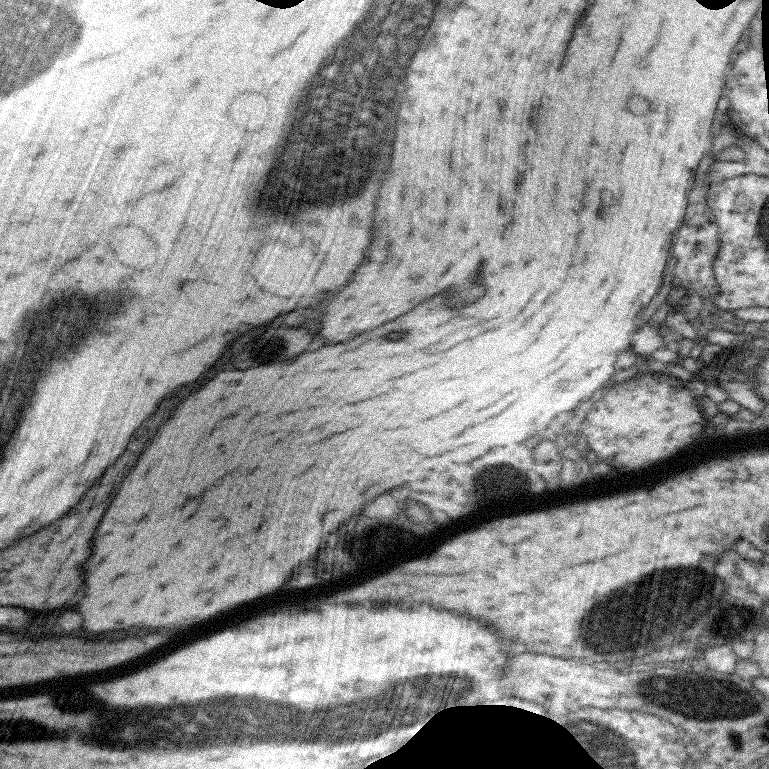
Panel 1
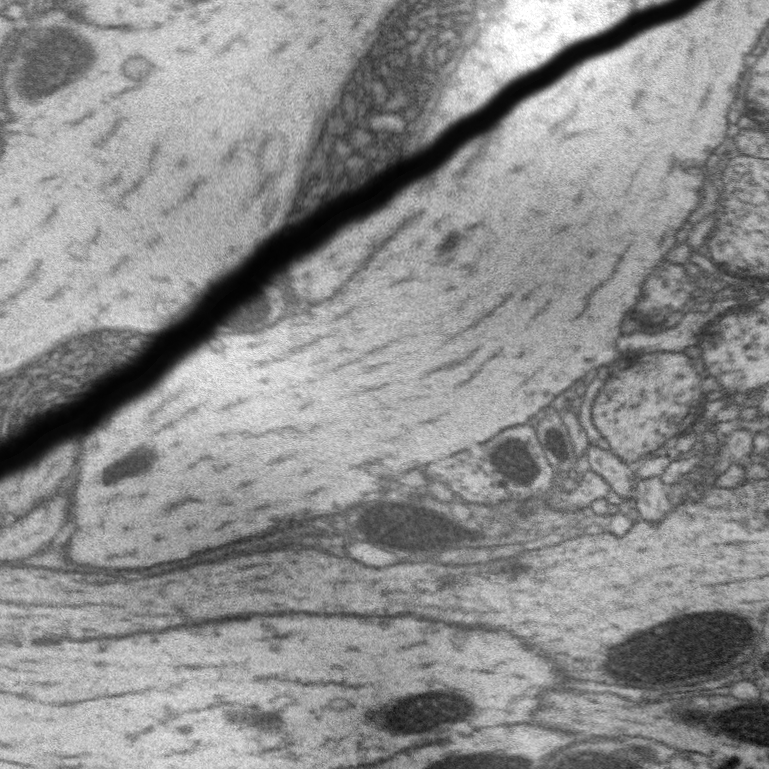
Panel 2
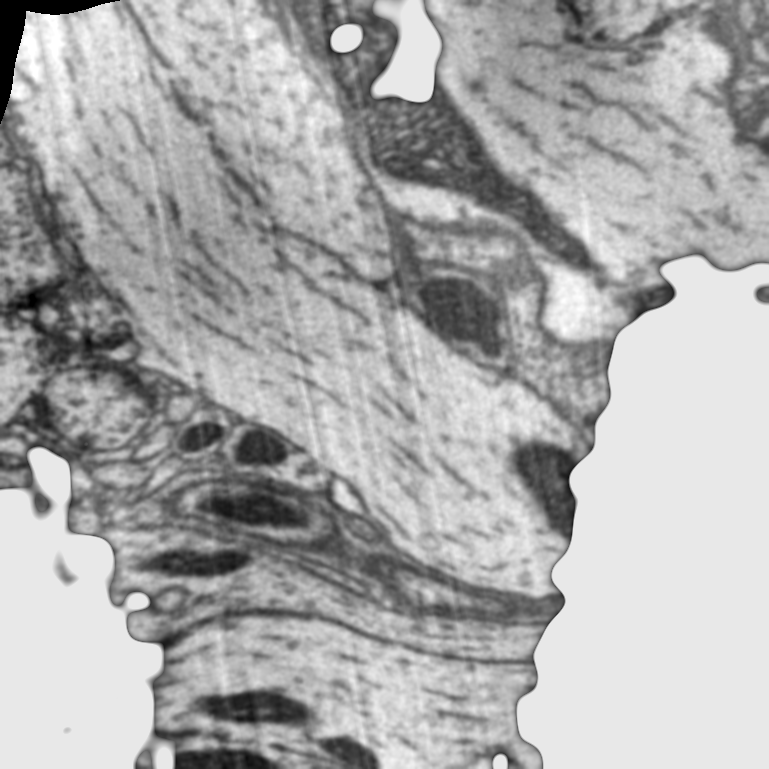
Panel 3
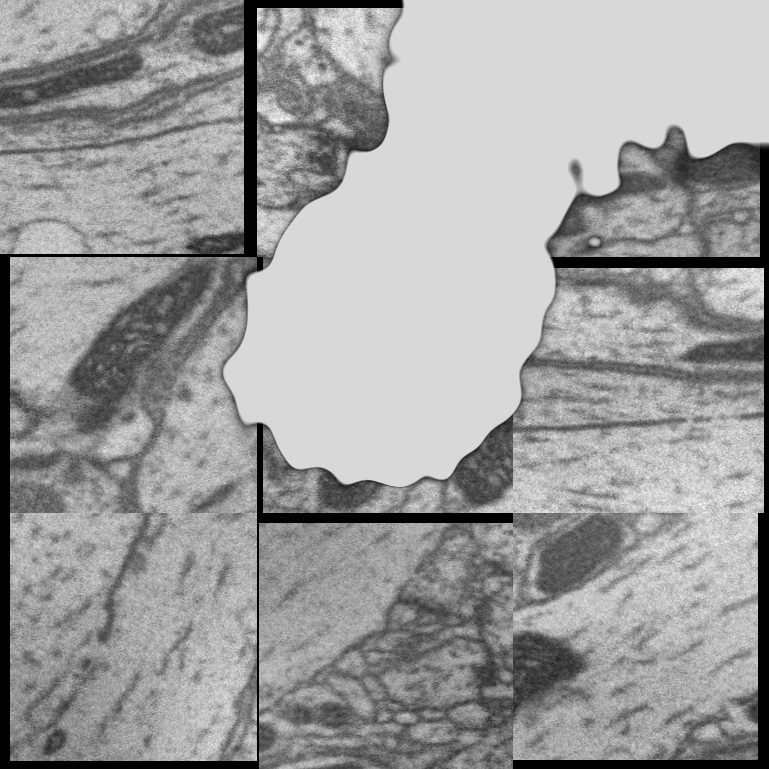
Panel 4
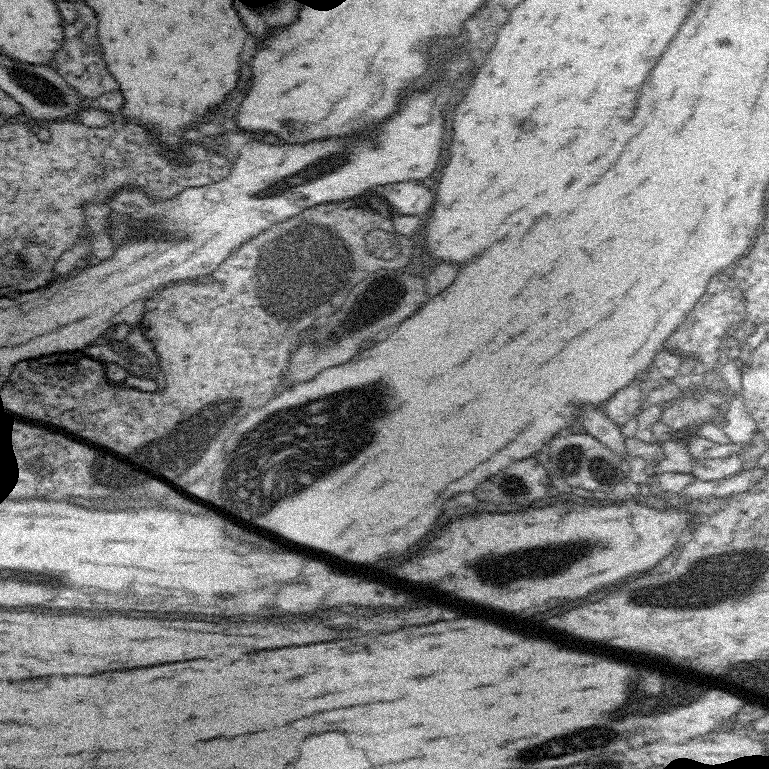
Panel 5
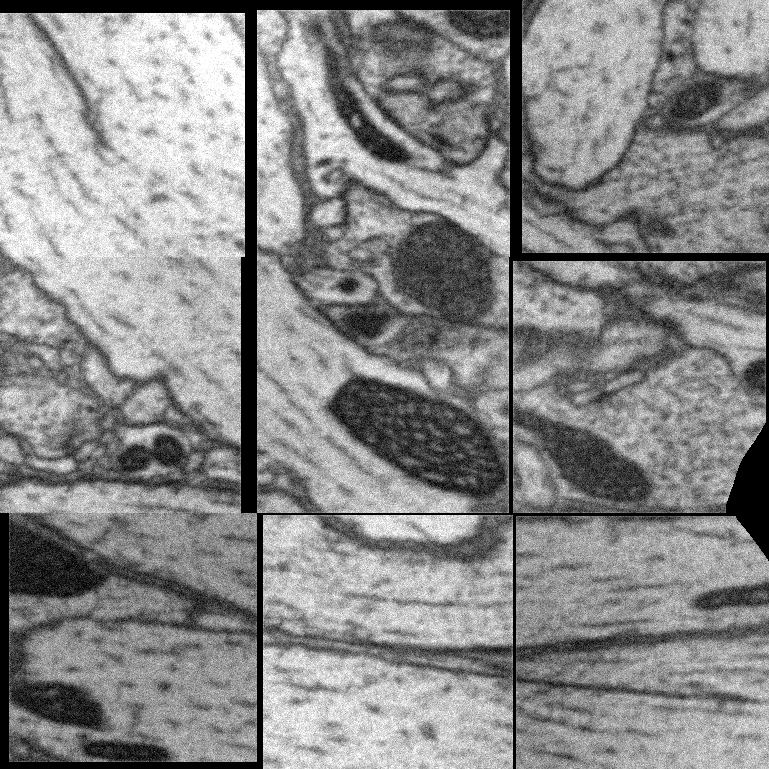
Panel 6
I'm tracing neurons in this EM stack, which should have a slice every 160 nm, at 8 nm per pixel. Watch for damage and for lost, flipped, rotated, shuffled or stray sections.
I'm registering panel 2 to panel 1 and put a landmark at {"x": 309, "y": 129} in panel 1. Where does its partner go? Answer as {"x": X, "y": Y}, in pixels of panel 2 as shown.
{"x": 314, "y": 178}

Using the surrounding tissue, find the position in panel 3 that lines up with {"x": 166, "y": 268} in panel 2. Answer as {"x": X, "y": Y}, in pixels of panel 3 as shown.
{"x": 633, "y": 201}

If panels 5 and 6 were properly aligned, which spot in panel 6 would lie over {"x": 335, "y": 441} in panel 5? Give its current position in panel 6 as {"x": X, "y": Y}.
{"x": 426, "y": 431}

